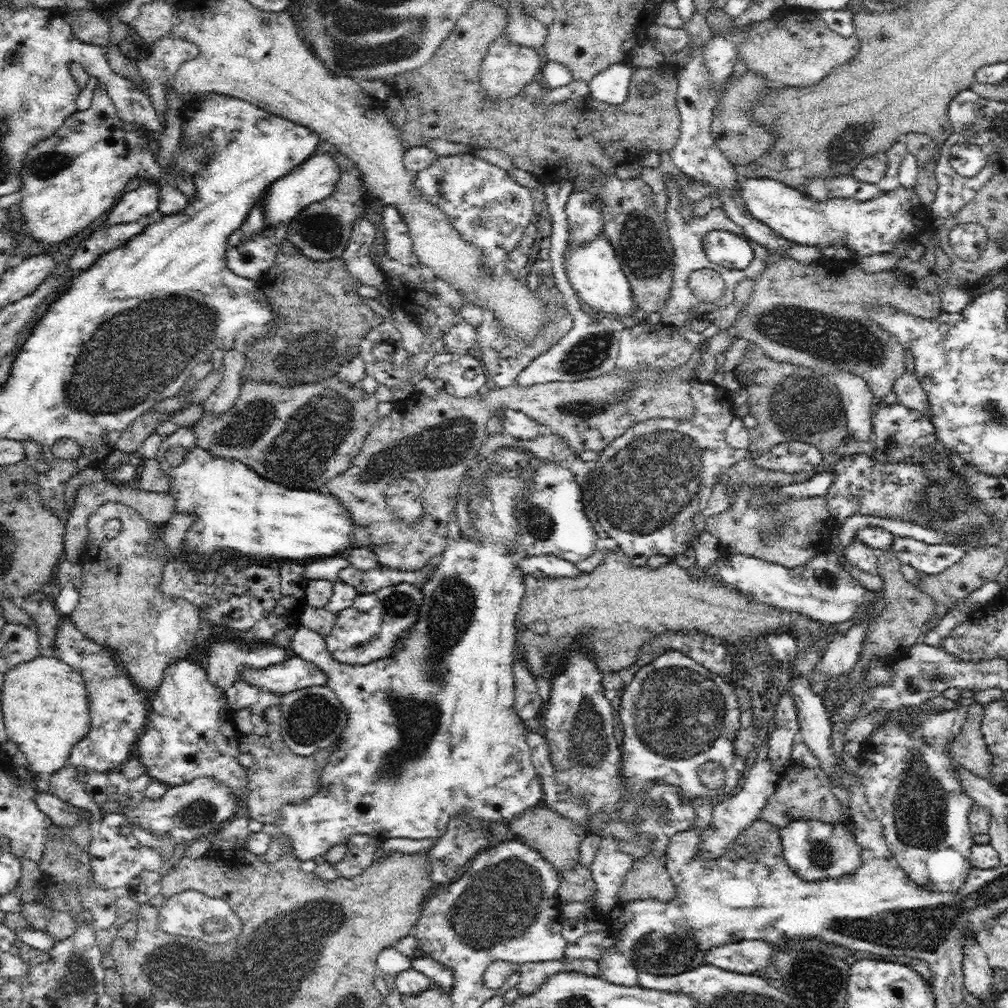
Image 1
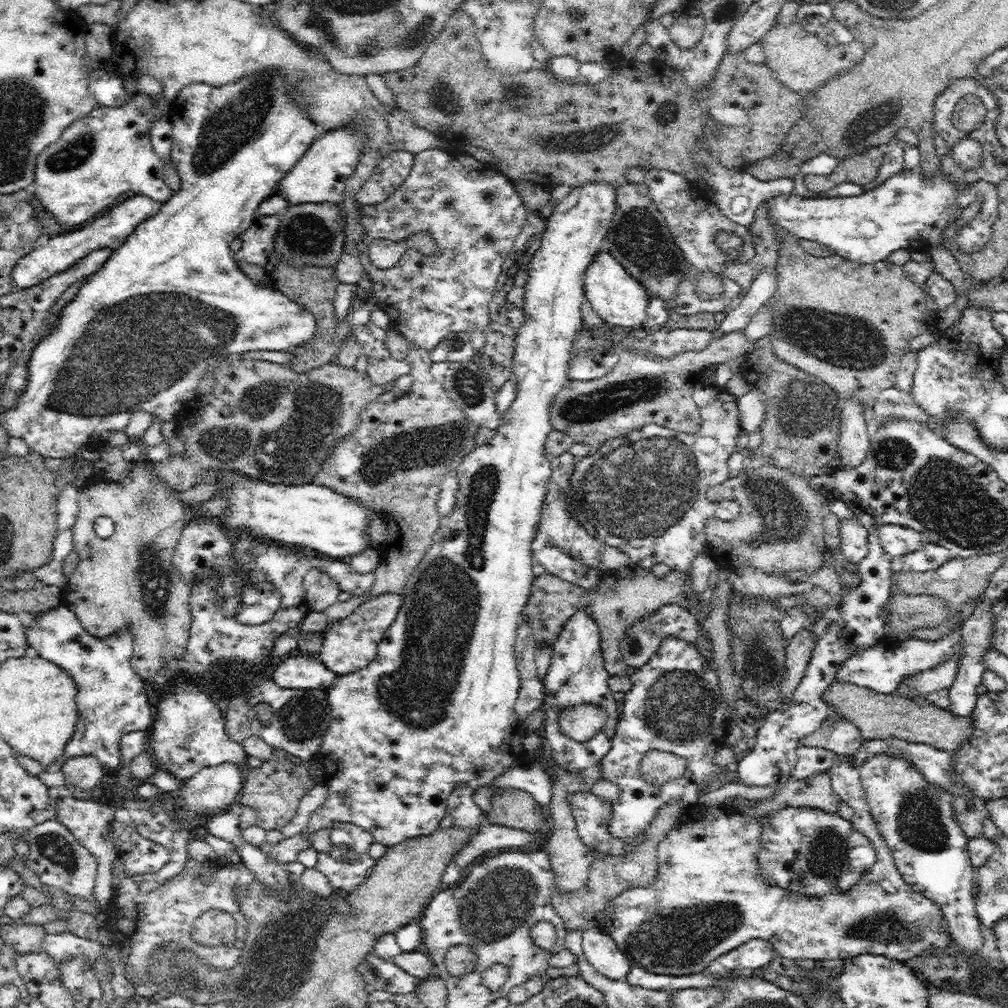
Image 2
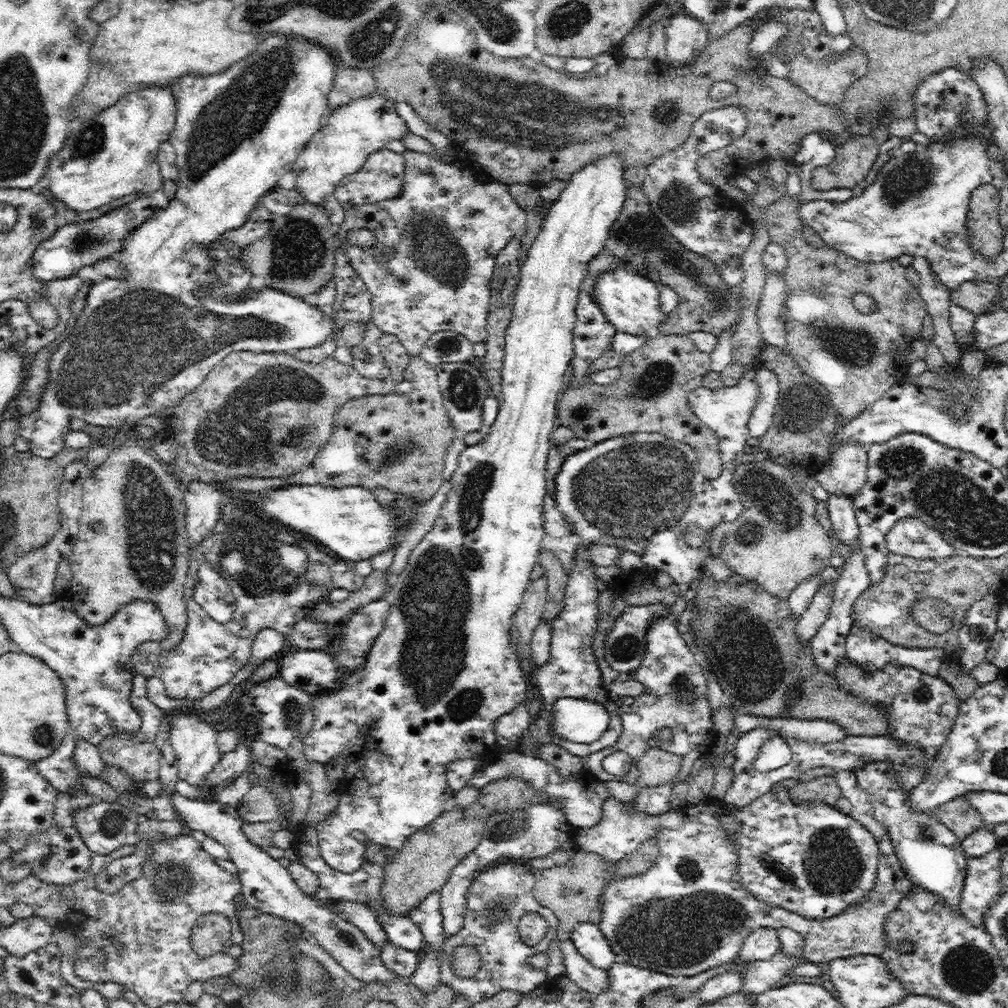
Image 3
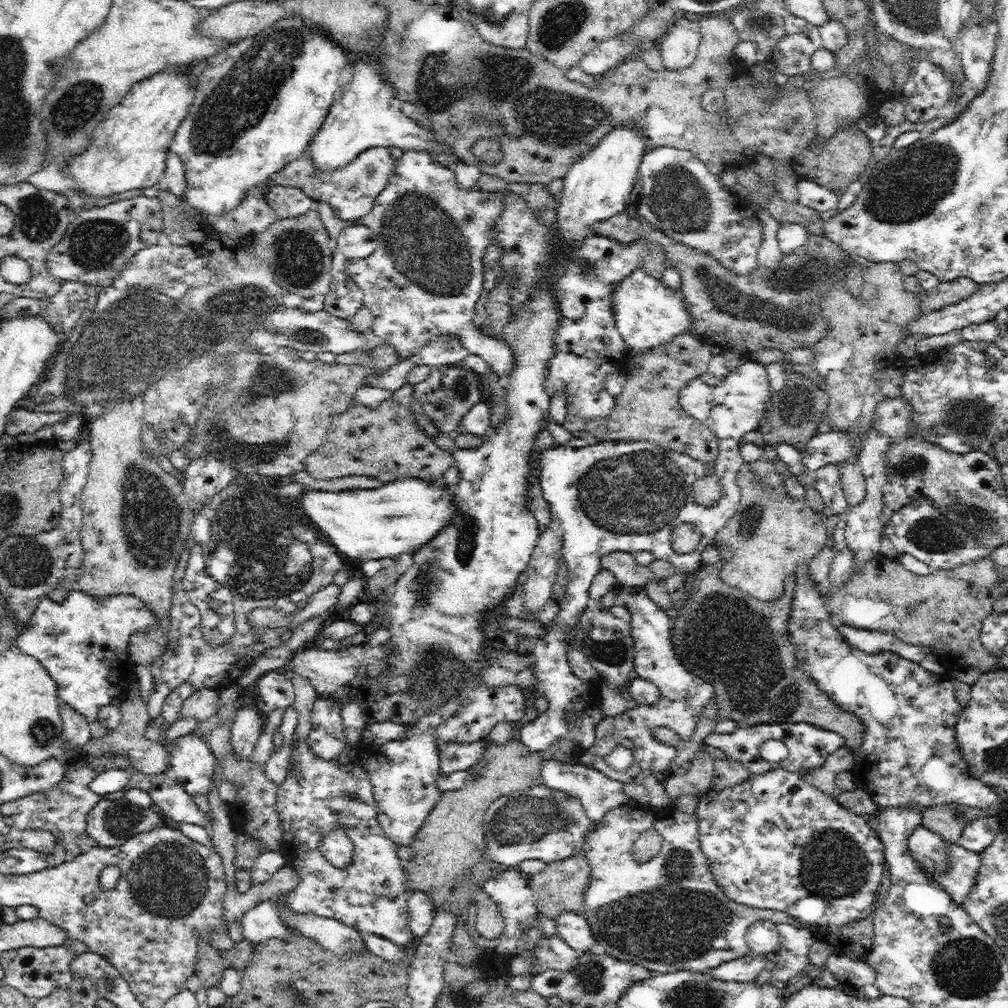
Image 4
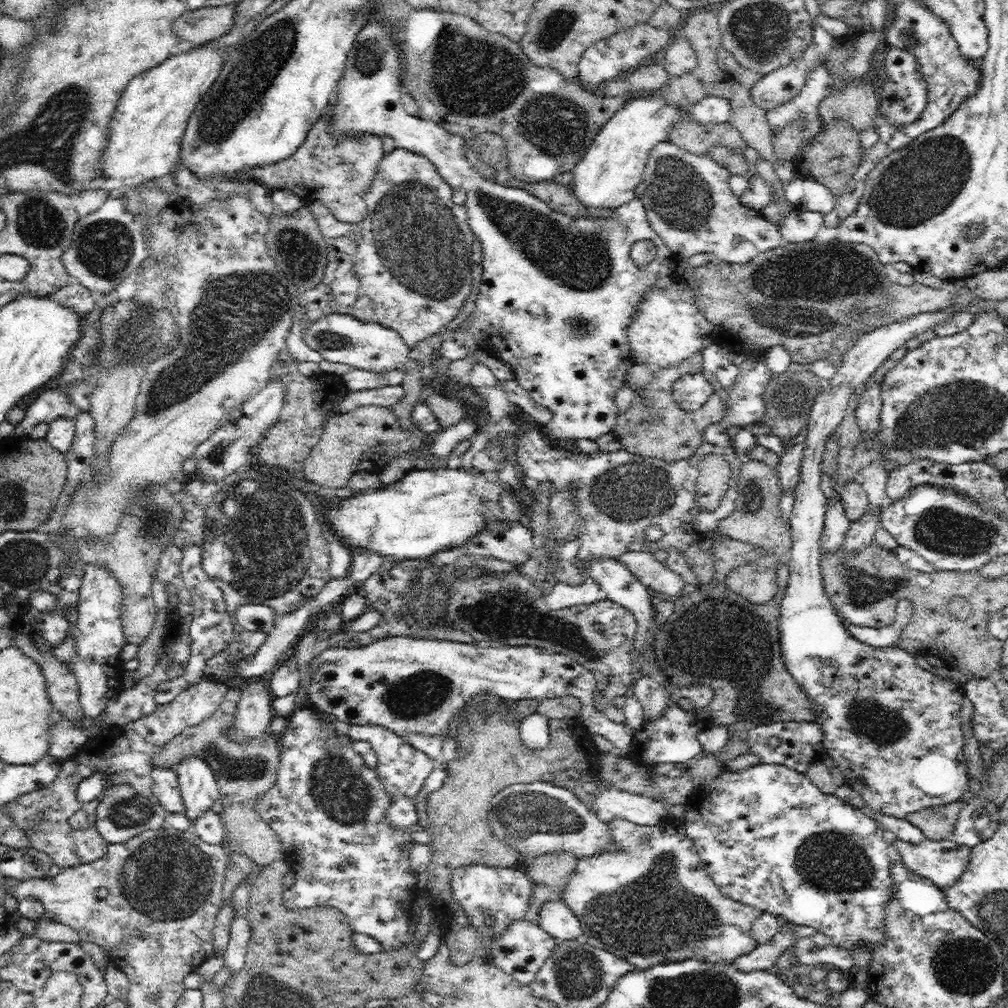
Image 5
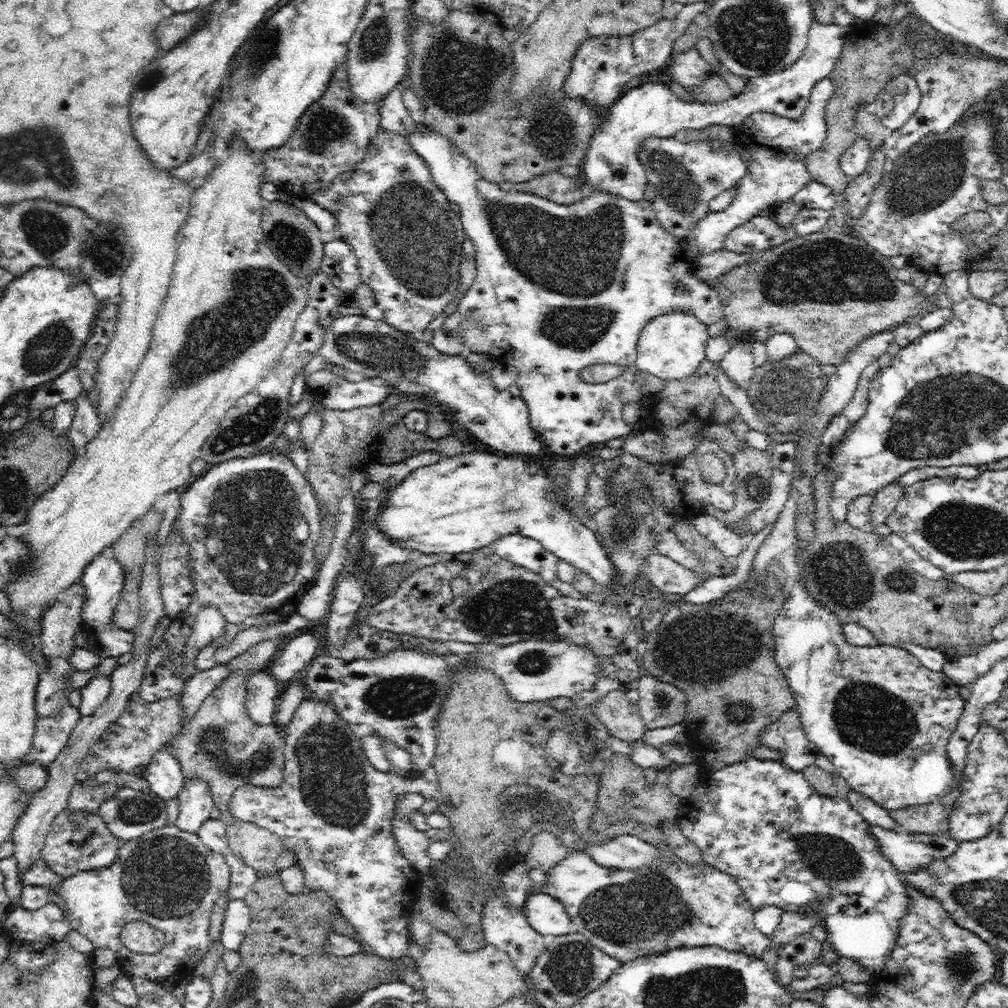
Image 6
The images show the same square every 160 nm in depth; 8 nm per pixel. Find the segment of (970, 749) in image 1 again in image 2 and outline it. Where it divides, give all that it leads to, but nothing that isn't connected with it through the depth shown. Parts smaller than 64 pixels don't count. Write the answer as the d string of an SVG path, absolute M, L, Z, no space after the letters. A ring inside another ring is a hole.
M834 681L829 688L829 694L825 695L823 700L832 710L838 711L844 718L854 723L866 740L894 737L916 744L927 744L952 753L972 734L970 717L956 716L949 709L942 709L926 700L915 702L900 694L883 694L851 682Z

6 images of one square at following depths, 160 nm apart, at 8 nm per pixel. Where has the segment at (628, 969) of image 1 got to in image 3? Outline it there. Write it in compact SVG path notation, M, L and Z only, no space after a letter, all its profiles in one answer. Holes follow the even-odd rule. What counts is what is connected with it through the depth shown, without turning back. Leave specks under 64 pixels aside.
M578 924L571 933L571 940L578 953L595 968L608 971L618 962L617 955L596 924Z

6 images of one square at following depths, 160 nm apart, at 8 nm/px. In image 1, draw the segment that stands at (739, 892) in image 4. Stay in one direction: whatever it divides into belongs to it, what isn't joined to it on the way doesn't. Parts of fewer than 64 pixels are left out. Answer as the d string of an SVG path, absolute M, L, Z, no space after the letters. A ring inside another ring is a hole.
M792 820L780 829L783 857L788 867L805 881L838 879L852 874L862 864L862 851L854 833L844 823L828 824L822 820Z

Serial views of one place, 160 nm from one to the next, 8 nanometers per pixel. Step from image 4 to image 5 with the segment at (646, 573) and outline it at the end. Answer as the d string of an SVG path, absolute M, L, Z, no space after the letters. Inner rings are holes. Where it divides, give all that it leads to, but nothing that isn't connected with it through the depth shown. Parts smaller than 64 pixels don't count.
M627 551L618 559L620 564L648 588L666 596L678 596L688 590L679 573L668 569L667 562L658 562L654 554L648 552Z

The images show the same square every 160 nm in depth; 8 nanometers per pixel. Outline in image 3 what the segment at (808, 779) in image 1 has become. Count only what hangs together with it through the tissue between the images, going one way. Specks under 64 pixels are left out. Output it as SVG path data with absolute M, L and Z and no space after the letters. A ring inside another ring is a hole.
M828 774L808 781L799 781L789 789L789 795L796 804L802 800L811 800L834 805L842 794L834 775Z

